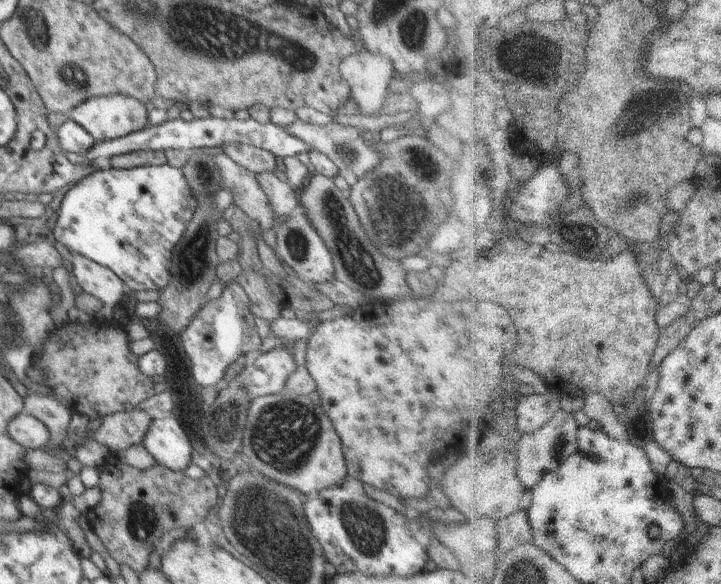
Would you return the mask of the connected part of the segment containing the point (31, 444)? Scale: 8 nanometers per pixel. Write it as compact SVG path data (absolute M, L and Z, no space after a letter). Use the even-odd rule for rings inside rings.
M28 414L14 416L7 426L8 436L28 449L42 449L50 440L50 430L44 422Z

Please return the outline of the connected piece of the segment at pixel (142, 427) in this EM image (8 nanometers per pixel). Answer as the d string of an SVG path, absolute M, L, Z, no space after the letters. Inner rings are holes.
M140 408L107 415L98 430L82 432L81 438L94 438L110 451L122 451L143 442L155 416Z

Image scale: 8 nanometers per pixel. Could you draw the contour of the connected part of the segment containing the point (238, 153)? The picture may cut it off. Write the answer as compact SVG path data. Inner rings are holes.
M224 144L224 153L236 164L253 173L275 172L282 168L280 160L266 149L245 144Z

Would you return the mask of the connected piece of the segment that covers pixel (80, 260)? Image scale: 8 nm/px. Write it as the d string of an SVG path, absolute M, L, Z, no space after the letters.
M76 252L72 253L71 261L77 289L102 300L109 307L114 307L126 294L124 282L109 268Z

